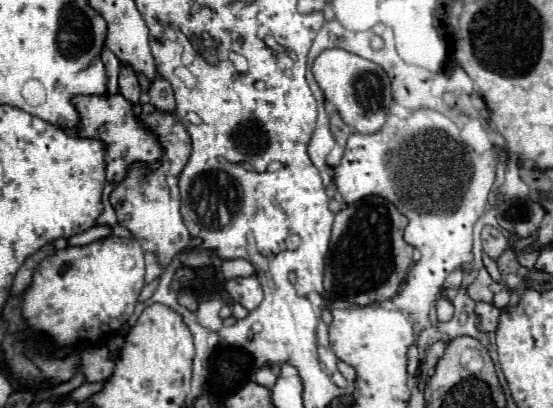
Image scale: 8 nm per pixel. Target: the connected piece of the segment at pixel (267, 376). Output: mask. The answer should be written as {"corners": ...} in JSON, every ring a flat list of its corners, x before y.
{"corners":[[262,365,258,371,256,371,256,375,254,375,254,379,260,383,260,385,264,385,264,387,272,387,274,383,276,383,276,377,278,377,278,373,276,373,276,369,272,367,272,365]]}

